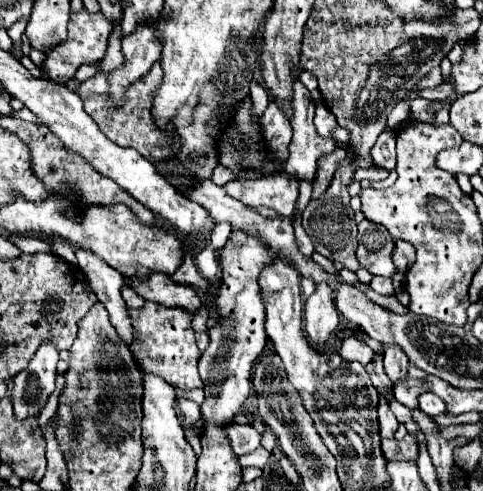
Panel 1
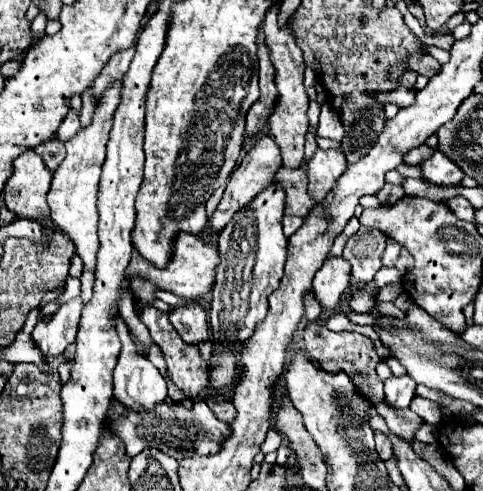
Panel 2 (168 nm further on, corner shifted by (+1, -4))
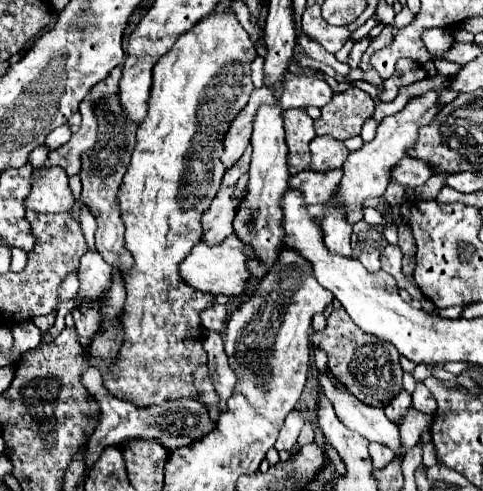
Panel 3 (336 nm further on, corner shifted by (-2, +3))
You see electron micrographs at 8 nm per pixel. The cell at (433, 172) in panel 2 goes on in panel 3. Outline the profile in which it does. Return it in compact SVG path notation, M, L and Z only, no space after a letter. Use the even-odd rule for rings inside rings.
M403 157L397 163L397 169L393 169L393 177L397 183L405 185L405 187L419 187L423 185L429 177L433 175L433 165L429 165L429 161L419 161L413 157Z

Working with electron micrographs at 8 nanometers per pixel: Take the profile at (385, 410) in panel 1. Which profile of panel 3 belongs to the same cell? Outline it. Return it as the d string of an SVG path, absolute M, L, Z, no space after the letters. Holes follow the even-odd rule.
M369 443L369 455L373 459L375 469L385 467L395 457L395 453L389 453L389 447L385 447L381 443Z

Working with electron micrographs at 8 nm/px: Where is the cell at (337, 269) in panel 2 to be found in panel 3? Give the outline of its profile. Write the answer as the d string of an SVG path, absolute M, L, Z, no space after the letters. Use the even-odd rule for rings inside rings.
M325 217L325 225L323 225L323 239L325 245L331 253L335 255L343 255L343 257L351 257L351 225L347 223L345 217Z

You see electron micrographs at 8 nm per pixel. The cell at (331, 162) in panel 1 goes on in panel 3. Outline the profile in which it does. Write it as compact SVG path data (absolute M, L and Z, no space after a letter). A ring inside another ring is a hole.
M319 135L311 141L311 169L313 171L325 173L325 171L337 169L345 163L347 155L349 155L347 147L329 135Z

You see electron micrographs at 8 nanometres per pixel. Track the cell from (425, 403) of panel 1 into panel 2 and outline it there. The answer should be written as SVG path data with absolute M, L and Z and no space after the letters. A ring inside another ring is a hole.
M416 396L410 404L410 410L416 412L420 418L424 418L424 422L436 426L442 422L442 412L440 412L440 406L432 400L426 400L426 398L420 398Z

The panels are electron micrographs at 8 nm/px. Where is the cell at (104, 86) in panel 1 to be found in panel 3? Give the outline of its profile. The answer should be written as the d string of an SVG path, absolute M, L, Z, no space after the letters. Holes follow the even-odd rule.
M65 123L65 125L61 125L61 127L57 127L57 129L53 129L53 131L49 133L45 145L49 145L49 149L53 151L53 149L57 149L59 145L65 145L69 139L71 139L71 127L69 127L69 123Z

